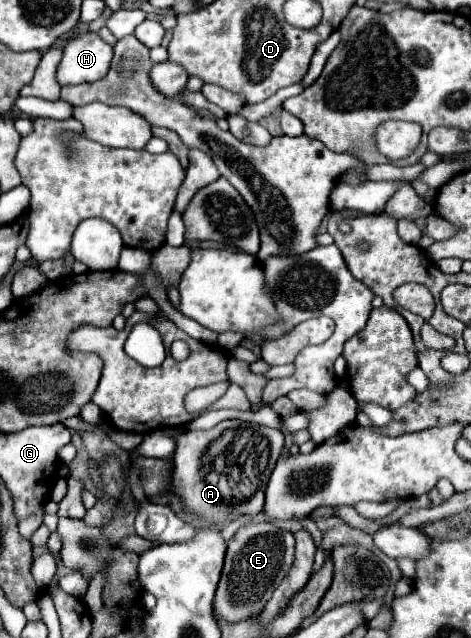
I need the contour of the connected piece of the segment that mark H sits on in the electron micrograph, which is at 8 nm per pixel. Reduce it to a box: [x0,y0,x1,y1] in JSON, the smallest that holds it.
[56,32,112,86]

